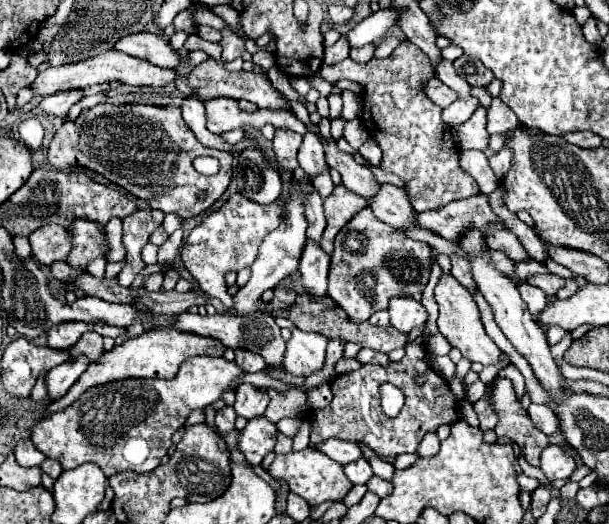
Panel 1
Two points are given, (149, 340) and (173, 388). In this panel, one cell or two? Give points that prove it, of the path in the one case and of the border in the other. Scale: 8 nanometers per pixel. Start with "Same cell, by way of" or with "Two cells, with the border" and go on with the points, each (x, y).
Two cells, with the border (109, 382), (127, 378), (173, 379), (178, 374), (180, 365), (183, 365), (184, 361), (187, 361), (190, 357), (203, 355), (219, 357)

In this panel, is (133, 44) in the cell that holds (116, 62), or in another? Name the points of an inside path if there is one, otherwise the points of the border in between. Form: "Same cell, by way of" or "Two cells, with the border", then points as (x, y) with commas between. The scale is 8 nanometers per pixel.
Two cells, with the border (115, 50), (132, 57), (139, 57), (141, 60), (149, 61), (158, 67), (171, 69), (171, 71), (176, 72)

